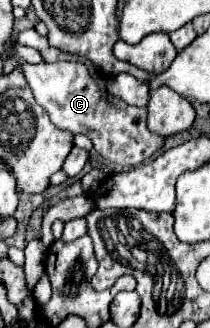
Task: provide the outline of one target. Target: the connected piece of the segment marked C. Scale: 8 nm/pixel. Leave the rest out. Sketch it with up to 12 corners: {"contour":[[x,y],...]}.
{"contour":[[80,61],[16,65],[50,115],[110,163],[164,139],[146,109],[102,93]]}

